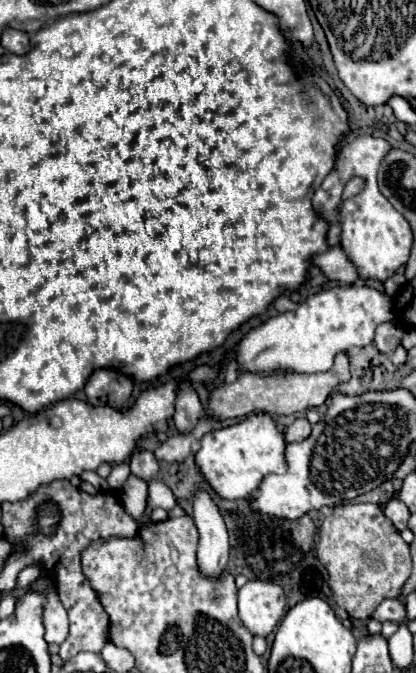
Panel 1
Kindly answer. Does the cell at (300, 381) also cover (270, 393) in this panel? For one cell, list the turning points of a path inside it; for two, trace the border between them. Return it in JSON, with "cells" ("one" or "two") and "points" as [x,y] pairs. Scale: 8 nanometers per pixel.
{"cells":"one","points":[[286,391]]}

